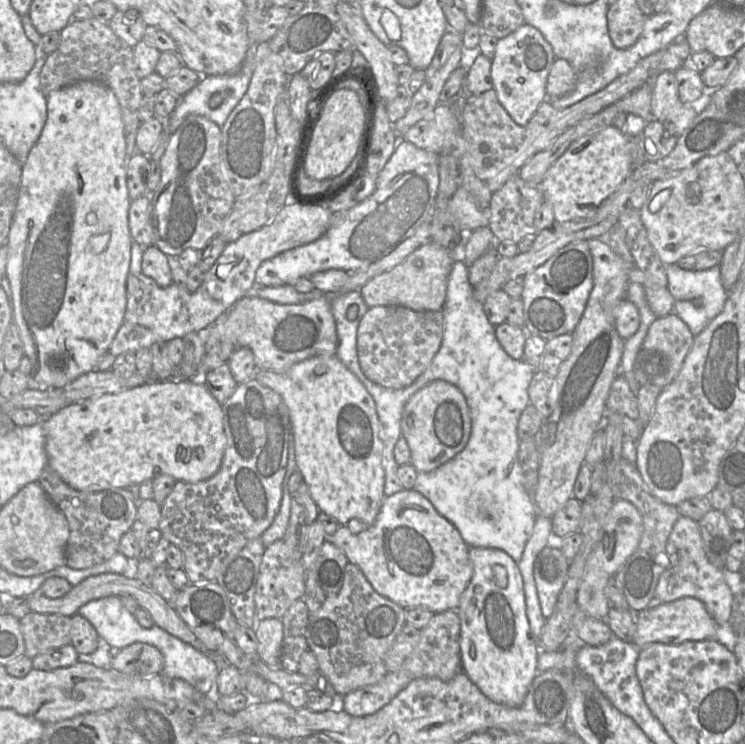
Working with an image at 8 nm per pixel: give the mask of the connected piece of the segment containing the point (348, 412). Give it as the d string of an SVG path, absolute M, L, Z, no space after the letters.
M335 354L308 358L292 365L283 373L255 366L252 379L277 392L286 405L293 433L297 468L319 510L336 519L340 525L345 525L351 519L358 519L366 528L371 526L385 499L383 441L375 402L358 377Z

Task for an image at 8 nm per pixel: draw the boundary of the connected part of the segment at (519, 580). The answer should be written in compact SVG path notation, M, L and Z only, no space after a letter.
M469 547L469 556L473 565L473 576L467 585L466 589L460 597L460 604L457 609L457 613L461 622L460 631L460 652L463 671L469 677L469 679L480 689L480 691L491 701L506 705L509 707L520 706L533 682L535 676L539 673L537 670L537 661L540 654L540 648L538 645L538 639L536 639L530 629L528 617L526 615L526 603L523 587L523 578L518 567L518 563L515 562L506 552L496 548L483 548L483 547Z

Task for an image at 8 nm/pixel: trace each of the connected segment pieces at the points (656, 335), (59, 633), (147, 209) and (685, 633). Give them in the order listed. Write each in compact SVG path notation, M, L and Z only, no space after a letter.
M674 312L658 317L649 327L634 362L633 372L639 385L656 386L660 390L669 386L679 374L693 341L694 336L688 326Z
M29 612L19 620L30 659L55 651L71 643L71 617L60 614Z
M150 193L132 200L128 212L131 237L140 246L155 244L155 231L151 219Z
M683 597L669 603L654 603L645 610L635 613L635 634L632 643L638 648L652 644L679 644L685 641L707 639L722 640L721 628L700 600Z

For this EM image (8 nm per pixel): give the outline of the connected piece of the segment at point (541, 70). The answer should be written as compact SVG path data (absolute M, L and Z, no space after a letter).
M526 23L498 40L491 64L493 89L500 104L518 125L527 125L547 98L546 83L555 58L550 43L538 29Z

